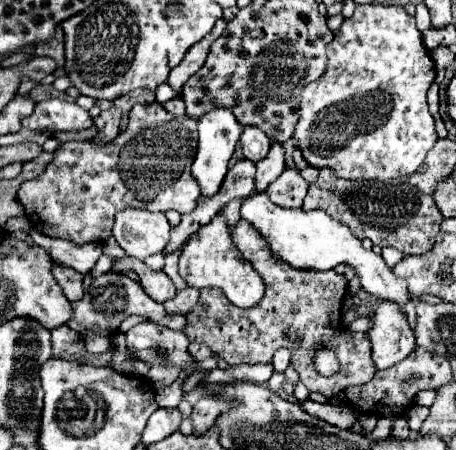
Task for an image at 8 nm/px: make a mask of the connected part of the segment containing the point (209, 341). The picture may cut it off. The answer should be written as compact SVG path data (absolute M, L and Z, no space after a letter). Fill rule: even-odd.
M240 220L238 228L232 228L232 238L242 256L248 258L254 270L264 278L266 294L258 306L242 310L234 306L219 288L200 290L200 300L186 314L186 326L182 330L188 340L210 346L214 354L230 366L258 362L268 364L272 362L272 354L278 348L288 348L292 352L292 366L300 374L300 380L306 384L306 388L310 392L320 392L326 398L336 396L348 386L370 382L376 372L370 356L370 340L366 340L366 334L350 334L340 324L346 278L334 270L298 272L296 268L286 268L282 260L274 260L274 256L266 252L262 236L258 236L258 232L254 232L246 220ZM322 348L334 350L340 362L340 372L328 378L314 372L314 356Z

